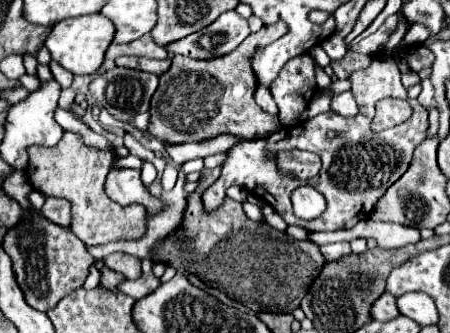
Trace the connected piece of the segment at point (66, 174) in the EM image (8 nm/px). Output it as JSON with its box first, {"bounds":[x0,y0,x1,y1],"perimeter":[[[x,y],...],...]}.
{"bounds":[25,132,145,244],"perimeter":[[[65,132],[57,146],[27,148],[29,166],[25,170],[31,186],[45,196],[65,198],[71,202],[71,230],[85,244],[105,244],[121,238],[139,238],[145,232],[145,208],[141,204],[119,206],[103,192],[103,180],[107,168],[111,168],[113,156],[109,152],[97,152],[87,148],[75,134]]]}

